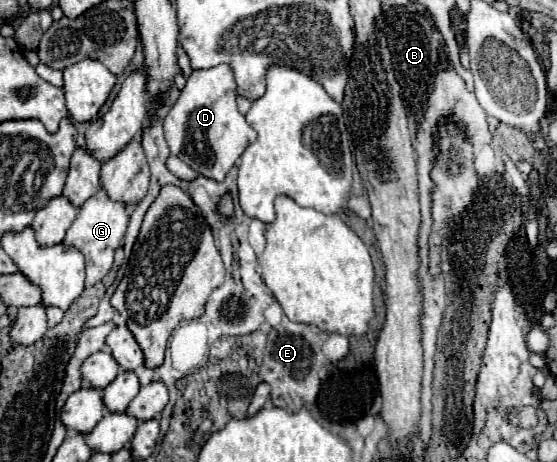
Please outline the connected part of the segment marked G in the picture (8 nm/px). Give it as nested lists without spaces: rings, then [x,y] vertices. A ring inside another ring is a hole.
[[[100,189],[96,195],[92,195],[78,211],[78,217],[70,225],[64,237],[64,245],[78,249],[84,259],[86,259],[86,287],[94,287],[98,281],[102,281],[108,271],[112,269],[114,261],[114,251],[124,239],[128,227],[128,215],[126,215],[126,205],[124,203],[114,203],[108,199],[104,189]]]

